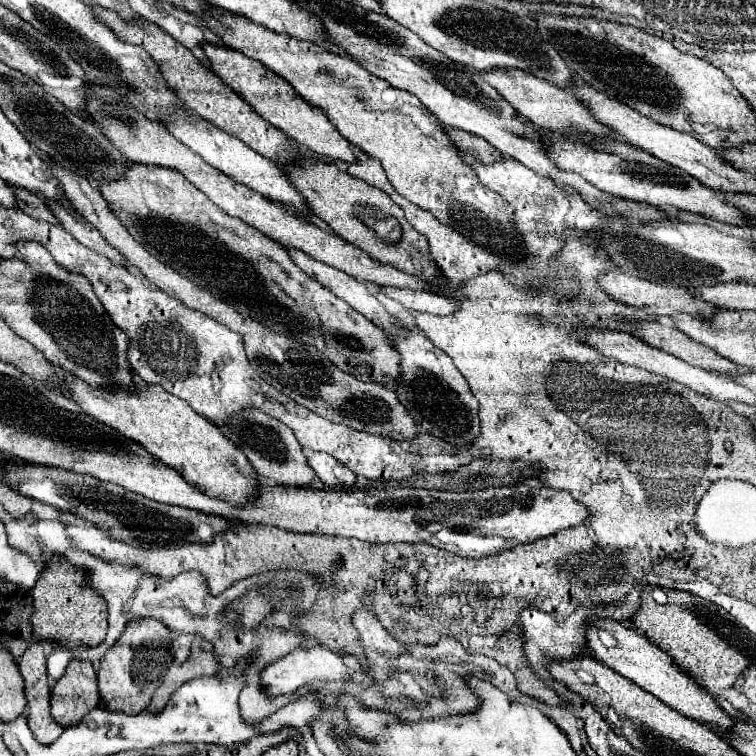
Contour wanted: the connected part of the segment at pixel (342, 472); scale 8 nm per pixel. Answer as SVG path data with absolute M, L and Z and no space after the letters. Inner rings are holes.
M310 451L308 455L308 465L316 471L318 479L330 487L330 489L336 489L336 487L342 487L342 489L354 489L356 487L356 475L352 471L348 471L348 467L344 467L342 463L338 463L336 459L332 459L332 455L328 453L322 453L322 451Z

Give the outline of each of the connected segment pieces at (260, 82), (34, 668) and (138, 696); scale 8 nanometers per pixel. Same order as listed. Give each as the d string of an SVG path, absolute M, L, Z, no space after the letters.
M206 43L202 49L204 49L206 57L210 59L212 69L218 73L218 77L234 93L238 93L246 103L250 103L258 111L258 115L262 115L262 119L266 119L270 125L284 131L292 141L300 143L302 147L310 149L312 153L316 153L320 157L328 157L332 161L354 161L354 163L358 161L356 153L350 149L350 143L330 123L328 115L322 109L312 109L294 91L294 87L286 79L282 79L280 75L276 75L274 71L264 67L260 61L254 61L254 59L246 57L244 53L238 53L236 49L230 49L224 45L214 45L214 43Z
M32 643L18 661L20 675L24 679L24 693L28 699L26 719L34 737L42 745L54 743L62 735L62 727L54 723L50 715L50 687L46 677L46 657L42 643Z
M140 619L128 623L124 635L118 639L114 647L110 647L98 669L98 691L104 701L104 707L108 711L142 713L152 701L152 691L162 683L164 675L174 663L170 647L172 633L166 631L166 627L160 621Z

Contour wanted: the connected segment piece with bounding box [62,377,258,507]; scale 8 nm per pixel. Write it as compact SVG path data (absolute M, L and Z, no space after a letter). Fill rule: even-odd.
M72 377L70 383L64 381L62 387L86 415L144 445L150 455L176 469L184 479L188 479L188 483L202 489L202 493L208 493L214 499L222 499L232 507L246 507L250 499L258 497L258 475L246 459L244 451L226 439L214 423L192 411L184 399L162 391L160 385L138 389L138 393L126 395L122 391L112 393L94 389L82 379Z

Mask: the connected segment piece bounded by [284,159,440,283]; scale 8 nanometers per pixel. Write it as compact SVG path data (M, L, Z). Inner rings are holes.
M312 159L304 161L300 167L298 165L288 165L284 169L284 173L296 183L296 189L306 197L314 215L324 219L338 237L342 237L348 243L360 247L372 259L376 259L380 263L386 263L386 265L392 265L398 271L420 277L426 283L432 283L440 275L438 265L434 263L434 257L430 255L428 239L424 235L420 235L418 231L414 231L414 227L406 221L404 211L382 189L376 189L376 187L364 183L362 179L356 179L356 177L348 175L346 171L340 171L336 165L328 165L324 161L312 161ZM358 205L368 205L372 209L382 211L386 217L394 217L402 227L402 237L396 243L388 243L386 239L382 239L376 231L372 231L368 225L364 225L364 221L356 215Z

